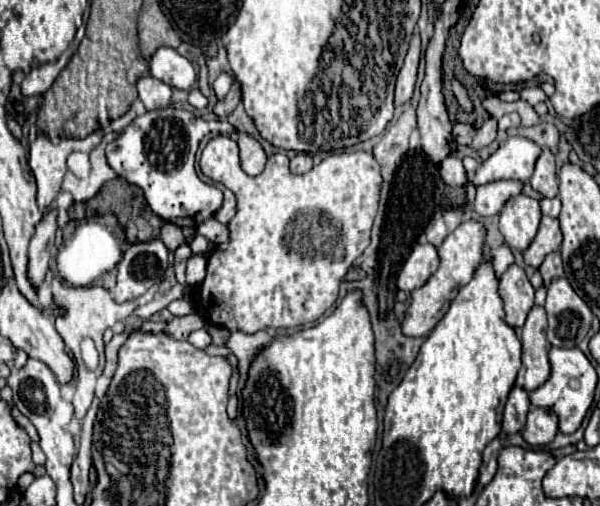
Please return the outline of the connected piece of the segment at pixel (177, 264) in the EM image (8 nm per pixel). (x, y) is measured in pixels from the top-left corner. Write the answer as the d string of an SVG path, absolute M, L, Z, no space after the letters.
M182 242L174 250L174 272L176 272L176 278L178 278L180 284L186 284L184 276L186 276L186 262L190 260L190 256L192 256L192 250L190 250L188 242Z

